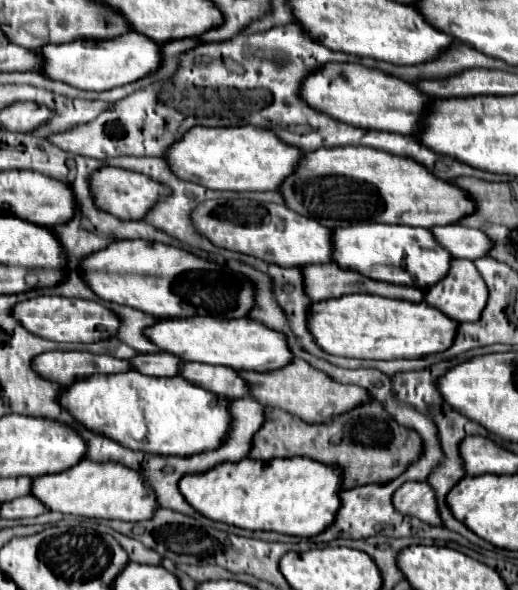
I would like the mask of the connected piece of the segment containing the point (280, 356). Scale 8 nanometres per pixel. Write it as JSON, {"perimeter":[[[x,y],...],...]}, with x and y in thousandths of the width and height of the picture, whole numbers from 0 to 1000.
{"perimeter":[[[359,537],[359,541],[309,541],[301,551],[282,558],[282,568],[313,595],[324,595],[355,612],[386,612],[413,619],[440,619],[456,629],[529,629],[544,619],[560,619],[568,608],[556,592],[552,568],[517,558],[510,547],[490,541],[444,541],[429,544],[417,537]]]}

